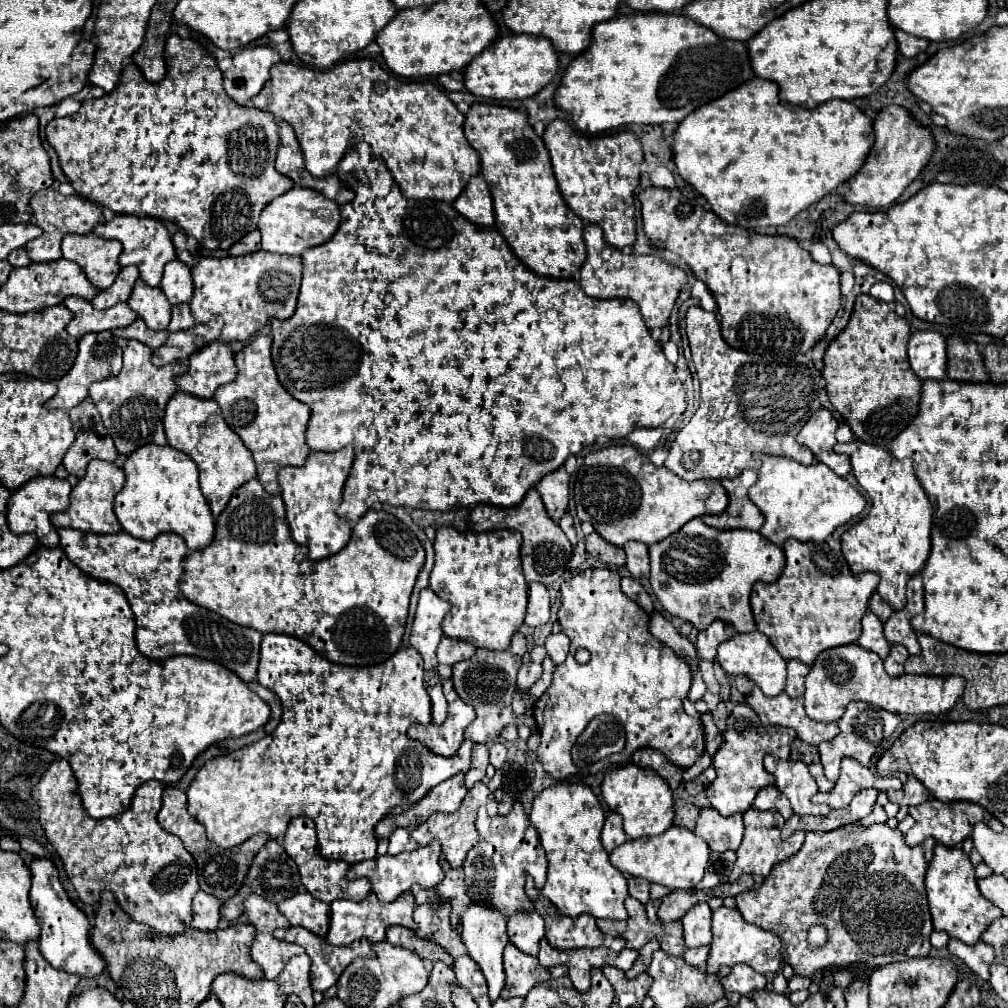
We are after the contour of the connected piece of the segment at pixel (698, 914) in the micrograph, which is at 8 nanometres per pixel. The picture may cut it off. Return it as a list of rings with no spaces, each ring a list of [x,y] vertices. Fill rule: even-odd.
[[[707,902],[695,904],[687,914],[681,918],[685,930],[685,946],[699,948],[711,944],[711,908]]]

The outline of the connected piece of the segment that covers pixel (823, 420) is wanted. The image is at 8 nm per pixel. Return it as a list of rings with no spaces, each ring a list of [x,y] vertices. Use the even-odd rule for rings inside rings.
[[[819,410],[815,412],[807,424],[801,428],[801,432],[795,436],[795,440],[803,446],[807,446],[815,458],[823,464],[827,464],[837,476],[847,476],[851,472],[851,464],[847,456],[833,454],[833,446],[837,444],[835,440],[835,430],[839,422],[829,410]]]

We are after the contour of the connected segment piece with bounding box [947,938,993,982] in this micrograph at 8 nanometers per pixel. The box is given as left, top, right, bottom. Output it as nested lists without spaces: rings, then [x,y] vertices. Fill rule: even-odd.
[[[955,938],[949,940],[947,950],[957,956],[961,962],[965,962],[969,966],[971,972],[975,972],[981,980],[989,980],[989,966],[993,964],[993,950],[991,946],[987,946],[985,942],[977,942],[973,946],[963,944]]]

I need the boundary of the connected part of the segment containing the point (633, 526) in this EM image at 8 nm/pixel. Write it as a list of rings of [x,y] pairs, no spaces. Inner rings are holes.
[[[611,446],[587,454],[573,494],[577,518],[591,522],[597,534],[619,548],[629,540],[645,542],[647,546],[661,542],[693,518],[723,512],[729,502],[719,480],[687,482],[665,466],[653,466],[633,446]]]

